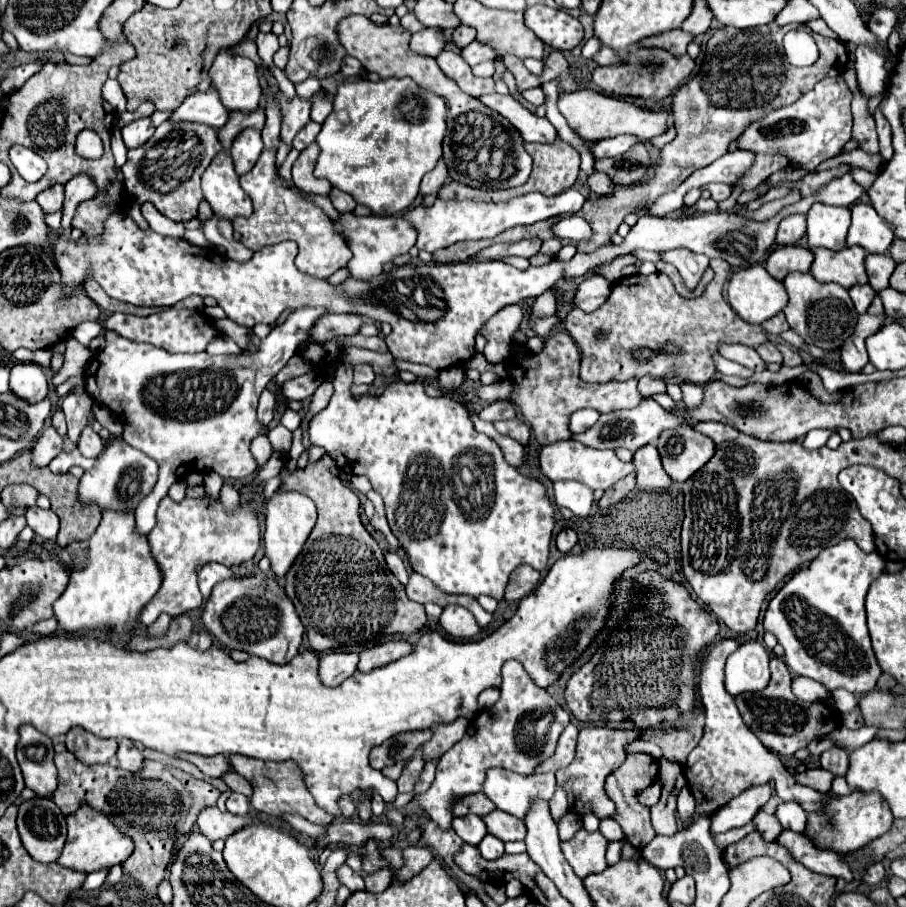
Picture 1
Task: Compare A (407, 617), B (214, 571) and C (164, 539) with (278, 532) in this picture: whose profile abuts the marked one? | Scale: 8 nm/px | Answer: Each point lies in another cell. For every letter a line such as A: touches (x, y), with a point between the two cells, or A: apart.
A: touches (310, 531)
B: apart
C: touches (262, 535)

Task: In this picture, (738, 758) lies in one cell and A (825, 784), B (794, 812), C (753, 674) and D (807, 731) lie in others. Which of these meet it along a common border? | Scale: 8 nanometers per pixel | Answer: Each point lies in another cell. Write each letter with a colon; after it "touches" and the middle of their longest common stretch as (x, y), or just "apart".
A: touches (806, 785)
B: touches (797, 803)
C: touches (724, 672)
D: touches (752, 731)

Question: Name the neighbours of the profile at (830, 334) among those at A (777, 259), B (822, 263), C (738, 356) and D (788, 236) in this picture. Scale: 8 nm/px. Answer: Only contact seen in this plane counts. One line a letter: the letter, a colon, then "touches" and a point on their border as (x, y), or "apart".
A: touches (795, 272)
B: touches (827, 282)
C: apart
D: apart

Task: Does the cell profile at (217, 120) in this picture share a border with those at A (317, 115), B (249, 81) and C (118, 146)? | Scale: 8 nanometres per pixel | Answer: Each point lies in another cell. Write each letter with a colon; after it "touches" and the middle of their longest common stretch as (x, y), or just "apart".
A: apart
B: touches (220, 99)
C: apart

